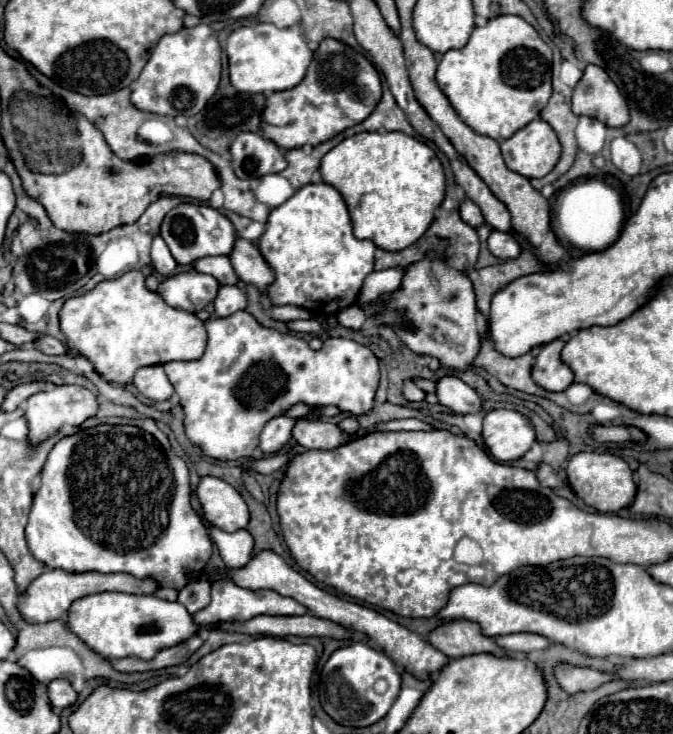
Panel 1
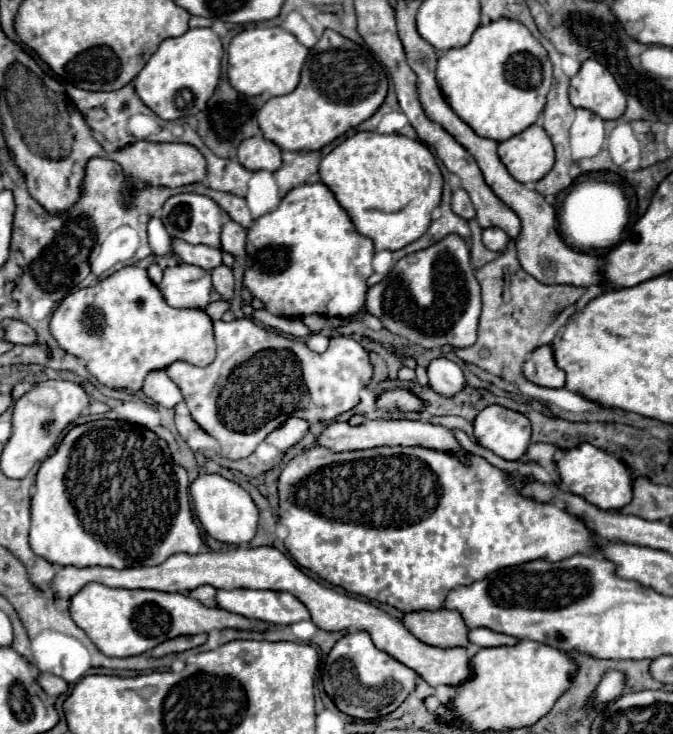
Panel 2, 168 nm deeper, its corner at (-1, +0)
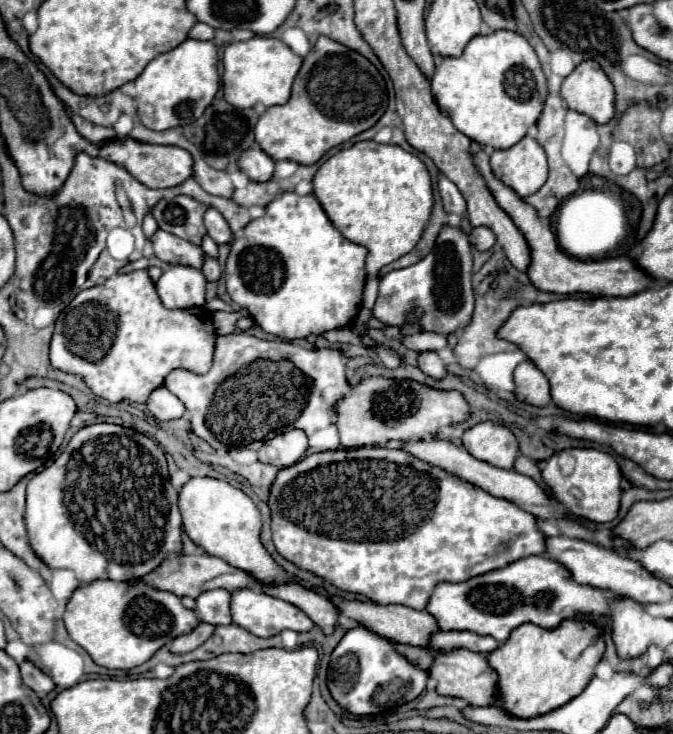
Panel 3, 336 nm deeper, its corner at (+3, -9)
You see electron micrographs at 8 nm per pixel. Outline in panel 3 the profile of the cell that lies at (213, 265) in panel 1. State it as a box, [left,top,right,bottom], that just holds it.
[150,231,204,269]

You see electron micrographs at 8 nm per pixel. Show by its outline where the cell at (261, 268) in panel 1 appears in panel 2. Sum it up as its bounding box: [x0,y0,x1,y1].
[222,220,246,256]

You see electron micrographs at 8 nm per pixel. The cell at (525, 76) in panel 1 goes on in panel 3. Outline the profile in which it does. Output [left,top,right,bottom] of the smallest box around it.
[432,31,548,149]

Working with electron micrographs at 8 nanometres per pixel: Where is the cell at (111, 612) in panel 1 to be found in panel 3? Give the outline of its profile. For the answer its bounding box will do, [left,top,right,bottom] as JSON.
[64,579,200,669]

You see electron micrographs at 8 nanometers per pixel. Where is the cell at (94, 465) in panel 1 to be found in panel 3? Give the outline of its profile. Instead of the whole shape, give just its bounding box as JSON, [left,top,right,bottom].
[26,423,182,583]

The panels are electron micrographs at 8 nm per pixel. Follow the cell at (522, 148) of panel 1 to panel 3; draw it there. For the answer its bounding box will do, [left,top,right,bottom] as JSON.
[490,137,548,199]

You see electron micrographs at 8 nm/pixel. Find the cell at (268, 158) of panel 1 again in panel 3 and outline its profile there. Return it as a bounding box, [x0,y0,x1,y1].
[238,143,274,181]

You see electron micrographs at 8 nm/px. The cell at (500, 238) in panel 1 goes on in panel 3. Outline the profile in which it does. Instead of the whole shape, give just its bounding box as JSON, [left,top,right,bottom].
[470,227,496,251]

